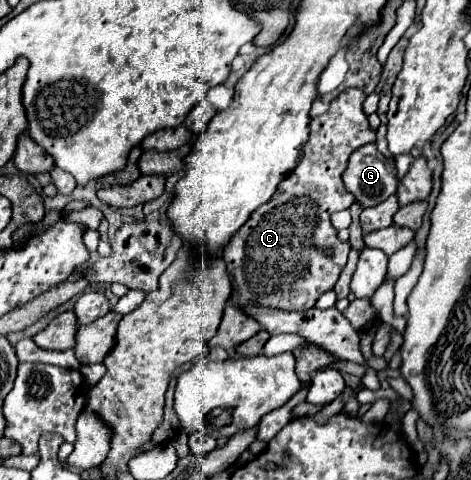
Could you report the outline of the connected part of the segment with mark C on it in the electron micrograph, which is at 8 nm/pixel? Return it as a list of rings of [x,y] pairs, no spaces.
[[[348,88],[340,96],[330,102],[328,112],[312,118],[310,122],[310,140],[304,146],[302,158],[298,166],[280,182],[280,188],[272,196],[272,200],[260,206],[248,222],[232,236],[230,244],[224,248],[224,262],[228,268],[228,276],[232,278],[236,292],[232,302],[236,308],[264,306],[274,310],[308,310],[314,306],[316,298],[334,288],[342,268],[346,266],[350,242],[340,242],[336,238],[336,228],[330,222],[330,216],[338,210],[346,210],[354,204],[354,196],[342,184],[342,172],[348,166],[348,160],[354,150],[368,142],[376,142],[376,130],[370,128],[368,116],[362,110],[362,102],[366,94],[360,88]]]

